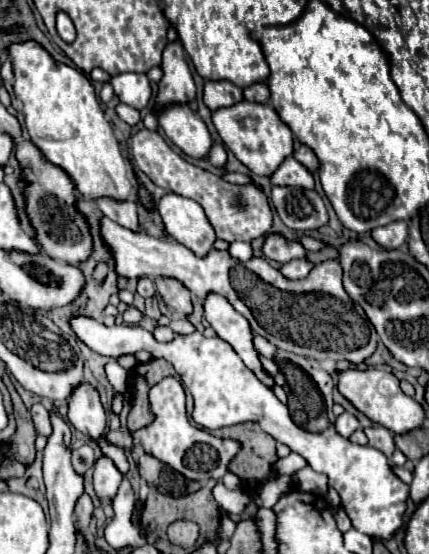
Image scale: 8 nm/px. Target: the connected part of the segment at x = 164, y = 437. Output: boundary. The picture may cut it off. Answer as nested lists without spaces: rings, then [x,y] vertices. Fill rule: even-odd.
[[[166,377],[158,385],[154,385],[150,389],[150,409],[154,413],[154,421],[148,427],[138,429],[134,433],[134,439],[142,443],[146,453],[164,461],[166,465],[182,473],[186,479],[192,479],[192,481],[218,479],[220,481],[224,473],[228,471],[230,461],[238,455],[240,441],[220,439],[204,429],[194,427],[186,417],[184,399],[186,399],[184,389],[180,381],[174,377]]]

